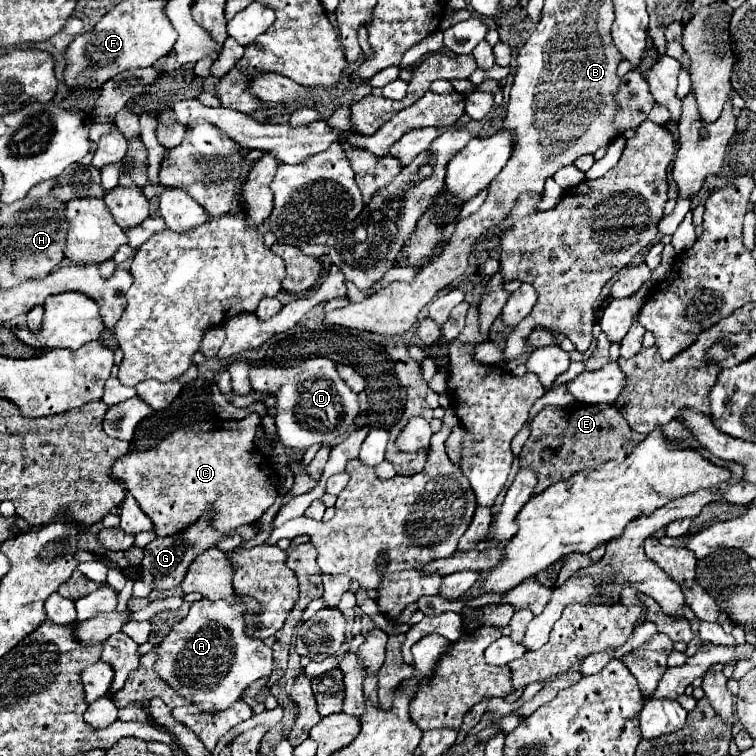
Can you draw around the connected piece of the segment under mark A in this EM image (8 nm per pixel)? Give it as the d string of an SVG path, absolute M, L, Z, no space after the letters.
M236 596L234 602L212 602L202 598L194 602L188 616L176 622L168 636L156 646L156 674L164 678L176 694L188 698L194 706L208 714L228 708L240 698L240 692L248 684L262 676L270 676L272 672L272 648L260 638L246 634L246 614L258 618L260 604L254 602L254 598L242 600Z

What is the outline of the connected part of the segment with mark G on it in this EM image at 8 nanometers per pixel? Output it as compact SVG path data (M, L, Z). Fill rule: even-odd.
M206 514L204 518L200 518L196 524L192 524L190 528L186 528L182 534L176 536L168 536L168 538L154 538L146 548L144 548L144 558L142 558L142 582L148 584L152 590L170 590L174 586L178 586L190 566L190 562L204 550L212 548L214 542L222 536L220 532L212 530L208 526L208 520L212 518L212 514Z

